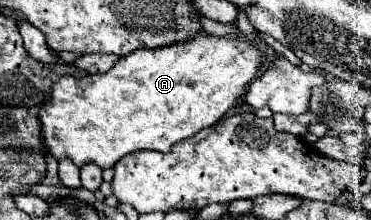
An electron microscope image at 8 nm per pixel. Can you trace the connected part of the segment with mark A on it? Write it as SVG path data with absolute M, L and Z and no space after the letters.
M207 32L195 34L185 42L175 42L159 48L137 48L127 56L121 56L117 64L105 74L93 76L63 76L55 82L49 100L39 112L41 132L49 154L57 160L71 158L77 166L95 162L101 168L113 168L113 164L137 150L169 152L173 144L191 138L203 128L219 122L235 100L245 92L249 82L263 66L265 54L251 44L245 36L213 36Z

